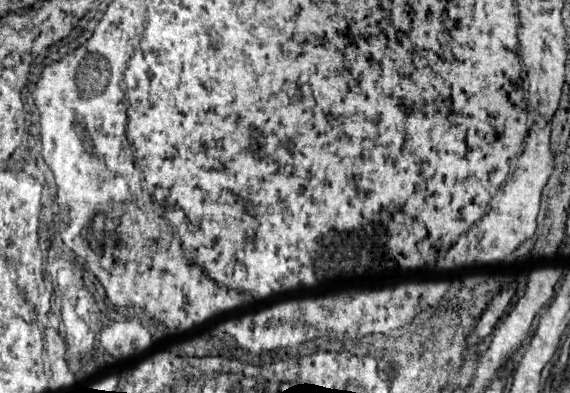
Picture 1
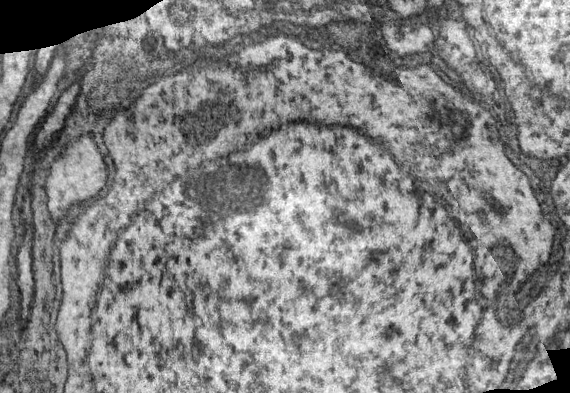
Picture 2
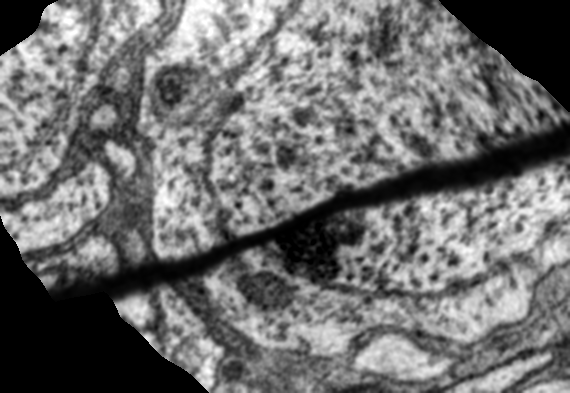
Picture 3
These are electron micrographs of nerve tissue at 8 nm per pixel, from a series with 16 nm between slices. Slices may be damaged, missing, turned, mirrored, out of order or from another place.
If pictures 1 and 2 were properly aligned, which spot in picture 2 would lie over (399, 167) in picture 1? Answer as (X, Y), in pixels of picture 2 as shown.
(192, 277)

